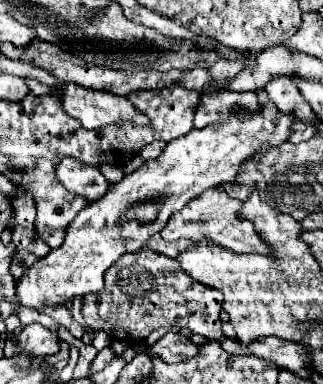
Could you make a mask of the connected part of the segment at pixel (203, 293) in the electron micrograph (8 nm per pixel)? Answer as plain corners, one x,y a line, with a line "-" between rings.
140,249
134,251
130,255
122,255
122,259
118,259
118,263
114,263
114,267
110,267
110,271
106,271
104,275
104,289
96,295
86,295
82,301
82,317
84,321
96,329
96,331
104,331
108,333
112,339
120,339
124,343
142,343
154,329
162,327
162,325
180,325
190,329
192,333
204,335
210,341
218,341
222,345
222,349
228,355
240,355
236,351
238,345
228,341
222,335
222,323
220,323
220,309
222,309
222,293
218,289
206,287
194,279
190,279
180,267
176,259
168,259
161,256
158,265
154,266
154,251
150,249

